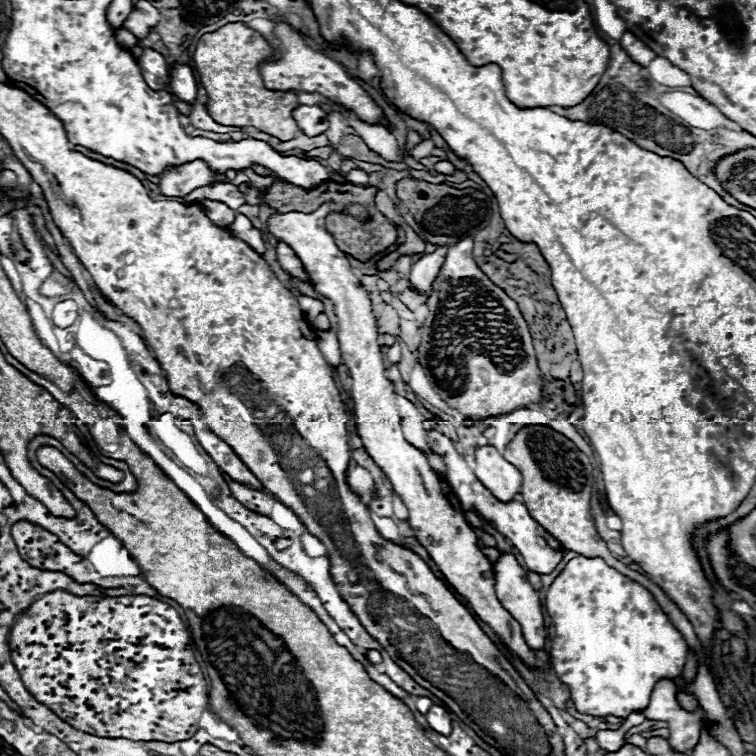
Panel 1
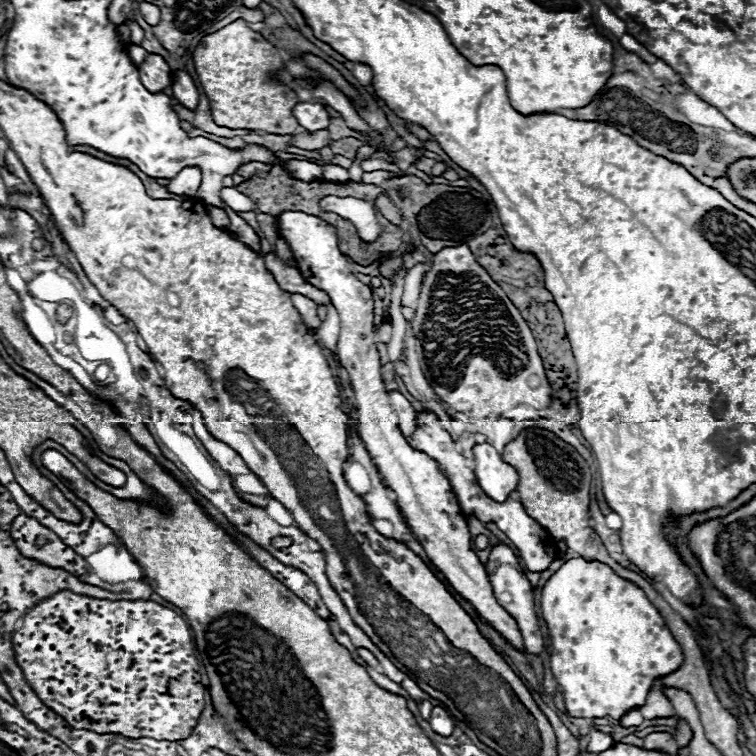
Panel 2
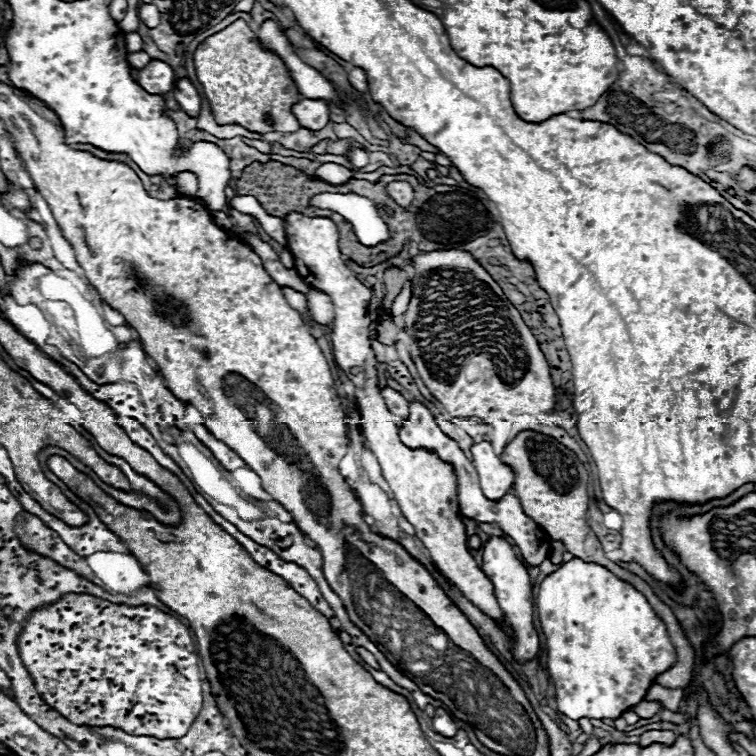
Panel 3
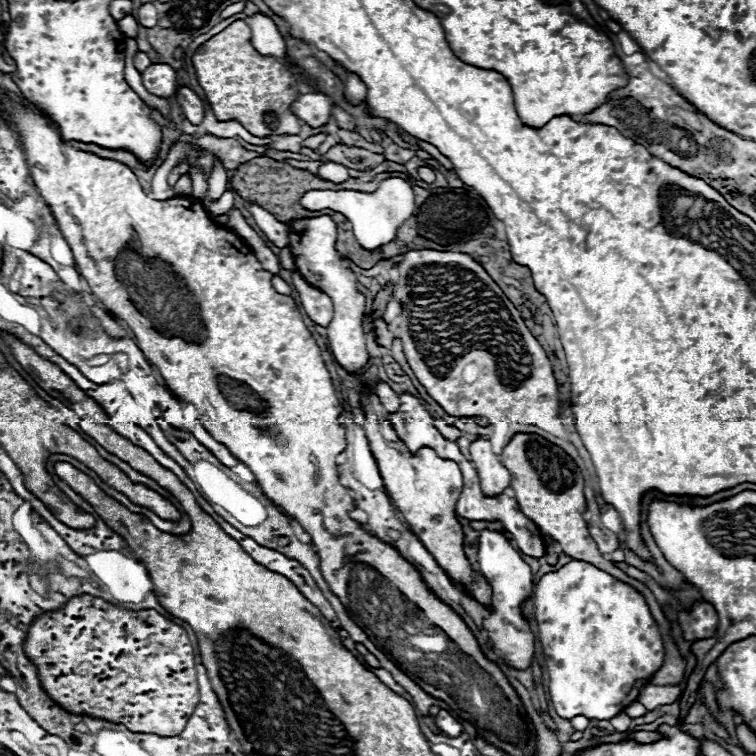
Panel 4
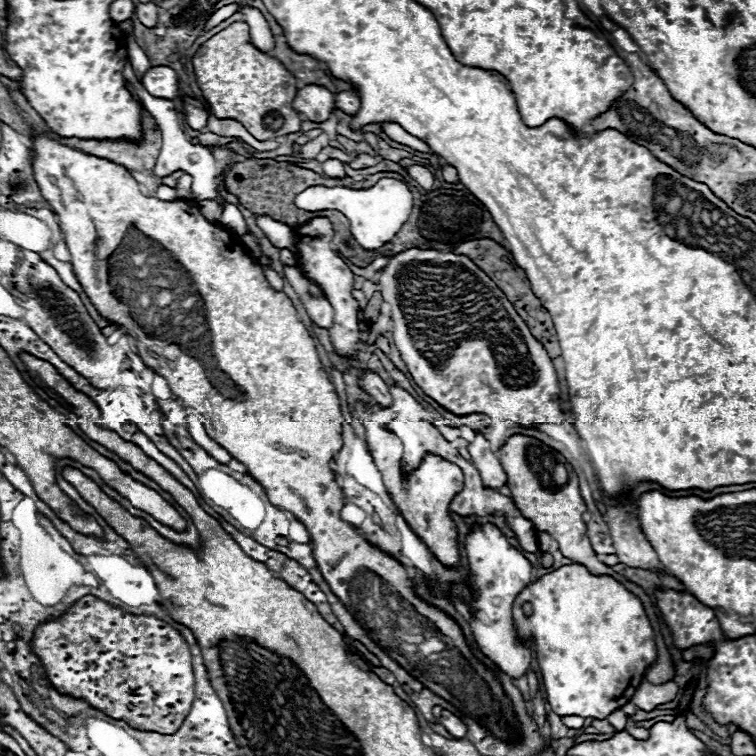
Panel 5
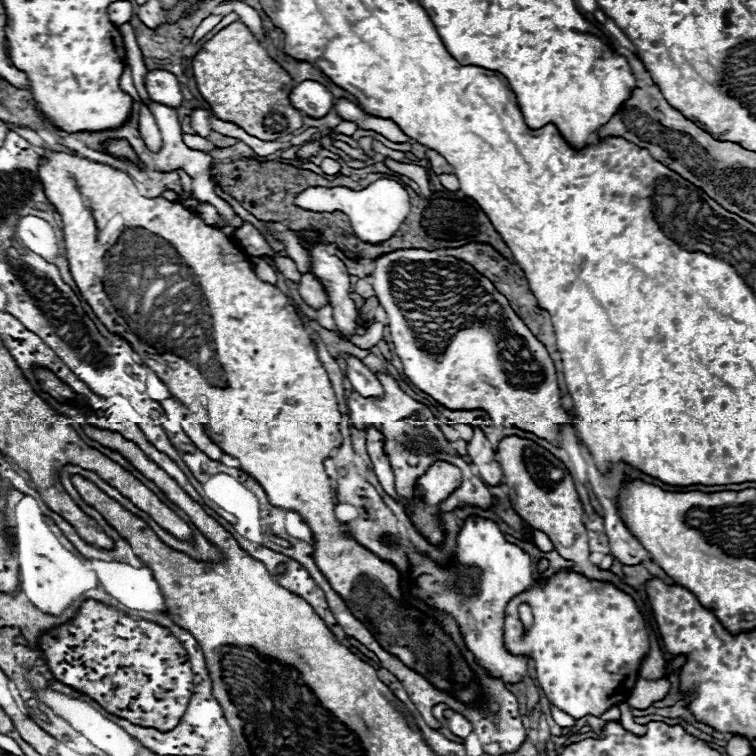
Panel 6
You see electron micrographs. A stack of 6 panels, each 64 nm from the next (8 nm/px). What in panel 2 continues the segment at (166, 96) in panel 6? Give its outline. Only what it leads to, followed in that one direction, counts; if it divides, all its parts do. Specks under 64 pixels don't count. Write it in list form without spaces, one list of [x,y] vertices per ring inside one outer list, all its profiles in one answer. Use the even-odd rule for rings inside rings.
[[[148,54],[146,60],[138,66],[140,80],[150,92],[162,92],[172,84],[172,70],[168,62],[158,54]]]

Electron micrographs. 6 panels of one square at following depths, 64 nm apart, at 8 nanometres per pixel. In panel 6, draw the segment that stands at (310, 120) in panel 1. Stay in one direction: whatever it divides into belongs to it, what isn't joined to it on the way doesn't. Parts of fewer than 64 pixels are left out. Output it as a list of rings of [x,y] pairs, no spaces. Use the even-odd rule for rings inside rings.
[[[306,80],[306,82],[300,82],[292,90],[290,102],[296,110],[306,112],[306,116],[322,118],[334,106],[334,96],[326,86],[314,82],[314,80]]]

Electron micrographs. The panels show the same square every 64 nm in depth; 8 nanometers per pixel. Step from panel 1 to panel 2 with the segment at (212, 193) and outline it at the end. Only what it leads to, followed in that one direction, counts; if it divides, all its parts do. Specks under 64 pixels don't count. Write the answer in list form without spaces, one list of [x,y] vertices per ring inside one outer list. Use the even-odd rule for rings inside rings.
[[[234,186],[232,188],[222,188],[220,198],[224,200],[226,206],[230,206],[234,212],[244,212],[244,210],[258,210],[258,206],[242,192],[238,192]]]

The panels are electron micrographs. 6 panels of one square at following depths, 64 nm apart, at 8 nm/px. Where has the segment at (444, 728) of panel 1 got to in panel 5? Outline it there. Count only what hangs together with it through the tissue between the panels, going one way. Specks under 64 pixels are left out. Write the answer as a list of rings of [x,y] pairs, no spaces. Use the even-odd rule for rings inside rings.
[[[442,710],[442,716],[438,718],[438,722],[440,722],[454,738],[464,738],[466,732],[468,732],[466,724],[464,724],[458,716],[454,716],[452,712],[448,712],[448,710]]]

